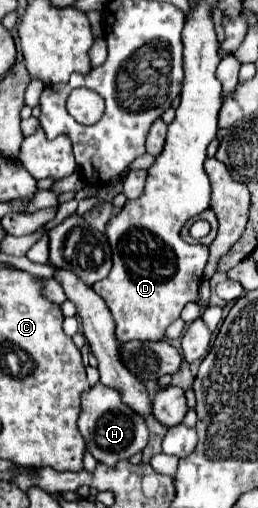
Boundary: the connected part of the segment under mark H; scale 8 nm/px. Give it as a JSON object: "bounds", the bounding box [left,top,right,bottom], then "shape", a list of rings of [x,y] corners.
{"bounds":[78,382,148,468],"shape":[[[102,382],[90,386],[86,392],[82,392],[82,412],[78,418],[80,432],[86,438],[88,452],[96,458],[96,462],[102,462],[104,466],[114,468],[120,460],[128,460],[134,454],[142,452],[148,444],[148,426],[146,420],[130,406],[126,406],[118,394],[118,390],[104,386]]]}

